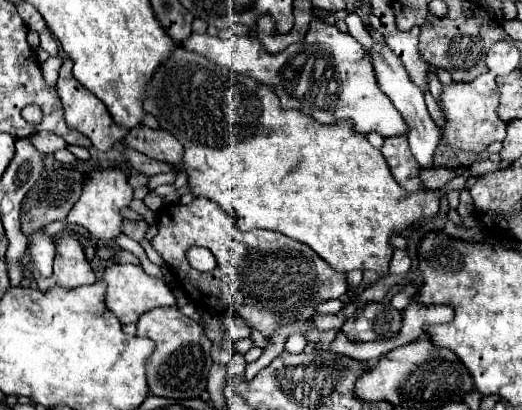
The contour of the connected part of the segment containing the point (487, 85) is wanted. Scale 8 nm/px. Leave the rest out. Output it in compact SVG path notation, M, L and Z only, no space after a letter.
M484 73L470 83L452 81L448 87L442 89L438 105L442 109L442 115L444 115L446 123L444 123L444 127L440 127L442 137L440 137L440 143L436 147L434 165L432 165L434 169L436 167L446 167L446 169L454 171L460 165L458 159L456 159L458 151L482 153L482 151L486 151L486 147L490 143L504 141L506 123L496 117L496 101L498 99L500 99L500 93L498 93L498 85L496 85L492 73Z

